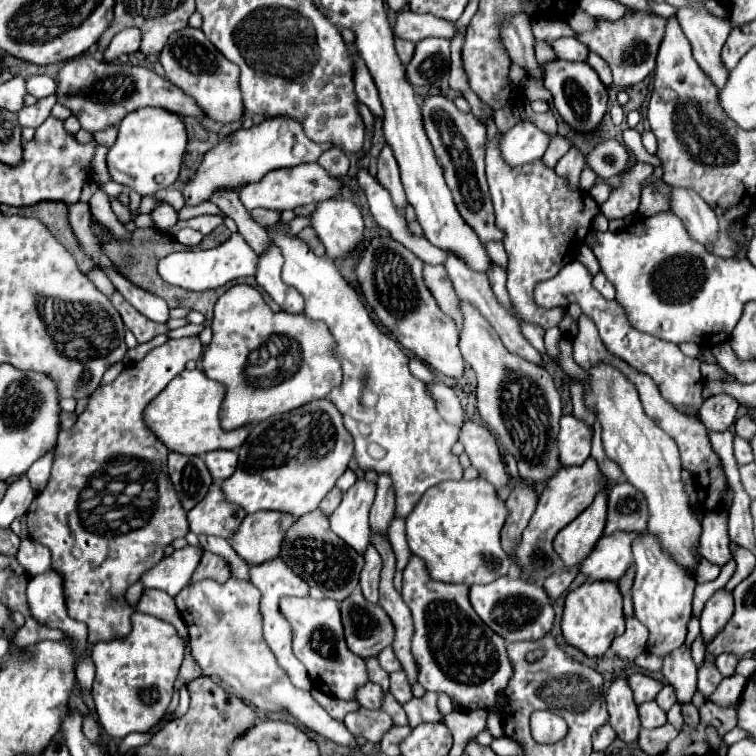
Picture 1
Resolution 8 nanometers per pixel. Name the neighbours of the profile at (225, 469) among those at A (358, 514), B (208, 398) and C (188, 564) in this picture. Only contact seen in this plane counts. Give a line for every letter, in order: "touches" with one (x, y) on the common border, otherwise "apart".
A: apart
B: touches (220, 449)
C: apart

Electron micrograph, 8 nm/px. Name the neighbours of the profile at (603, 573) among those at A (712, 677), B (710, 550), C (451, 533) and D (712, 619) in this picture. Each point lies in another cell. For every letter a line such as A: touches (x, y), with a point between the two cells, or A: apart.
A: apart
B: apart
C: apart
D: apart

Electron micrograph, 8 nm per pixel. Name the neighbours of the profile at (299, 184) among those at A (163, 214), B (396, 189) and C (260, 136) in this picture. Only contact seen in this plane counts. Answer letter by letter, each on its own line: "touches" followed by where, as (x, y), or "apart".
A: apart
B: apart
C: touches (276, 169)

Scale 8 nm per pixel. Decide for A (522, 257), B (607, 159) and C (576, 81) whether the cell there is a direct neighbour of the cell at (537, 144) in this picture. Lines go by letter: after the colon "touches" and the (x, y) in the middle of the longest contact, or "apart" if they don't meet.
A: touches (505, 161)
B: apart
C: apart

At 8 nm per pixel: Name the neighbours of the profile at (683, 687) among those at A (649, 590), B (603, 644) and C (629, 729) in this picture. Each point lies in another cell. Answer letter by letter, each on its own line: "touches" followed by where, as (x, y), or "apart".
A: touches (673, 652)
B: apart
C: apart

